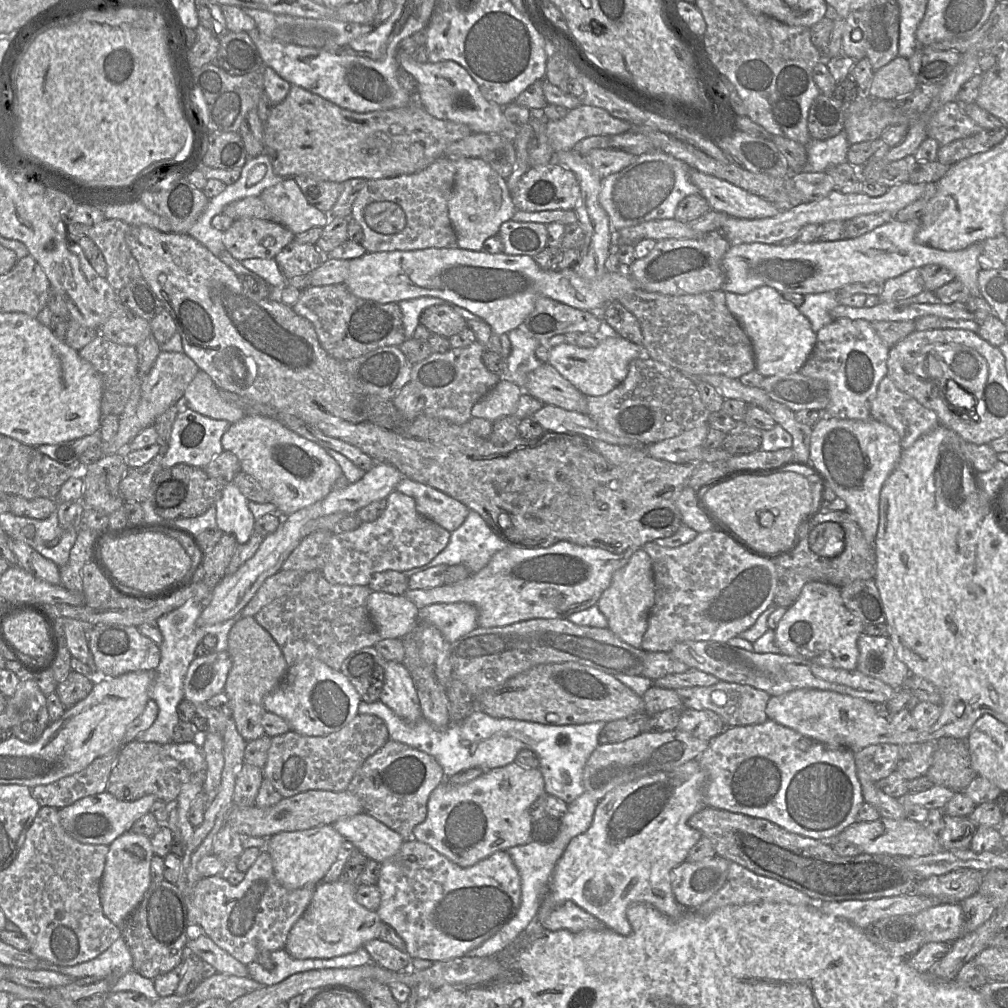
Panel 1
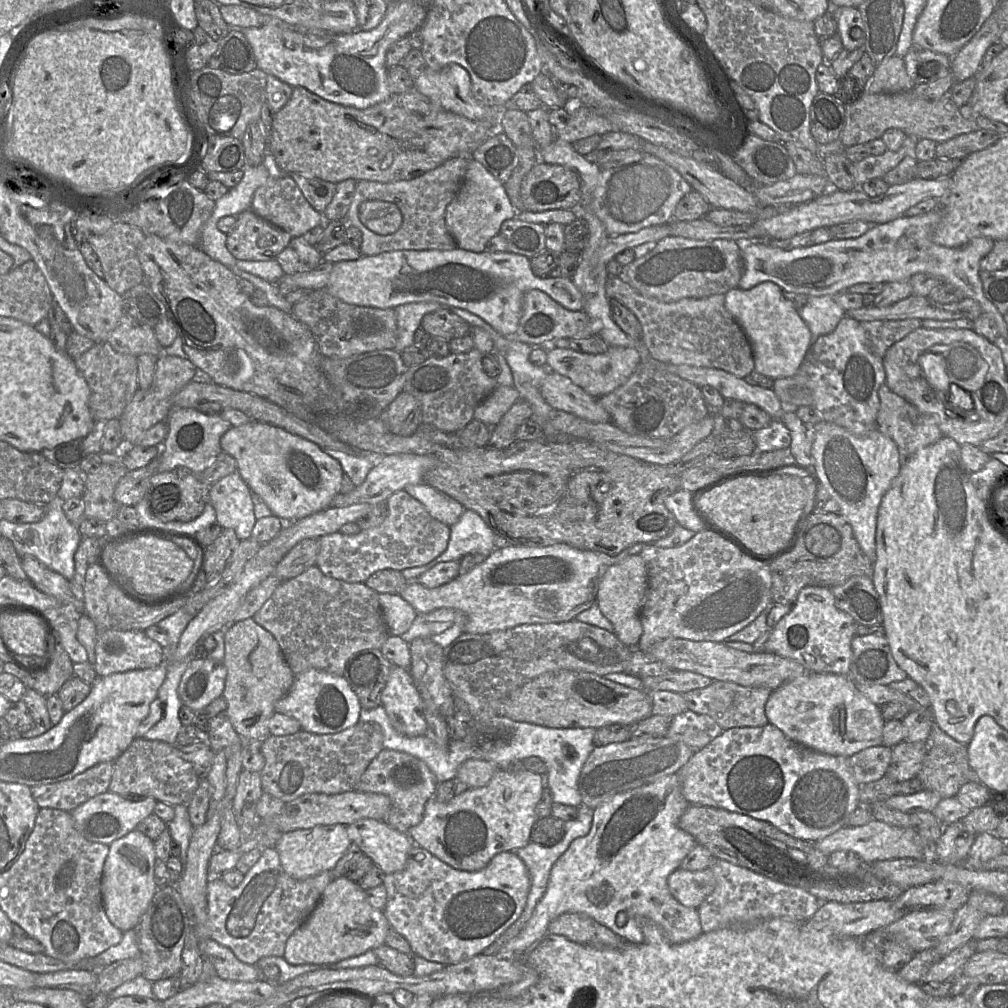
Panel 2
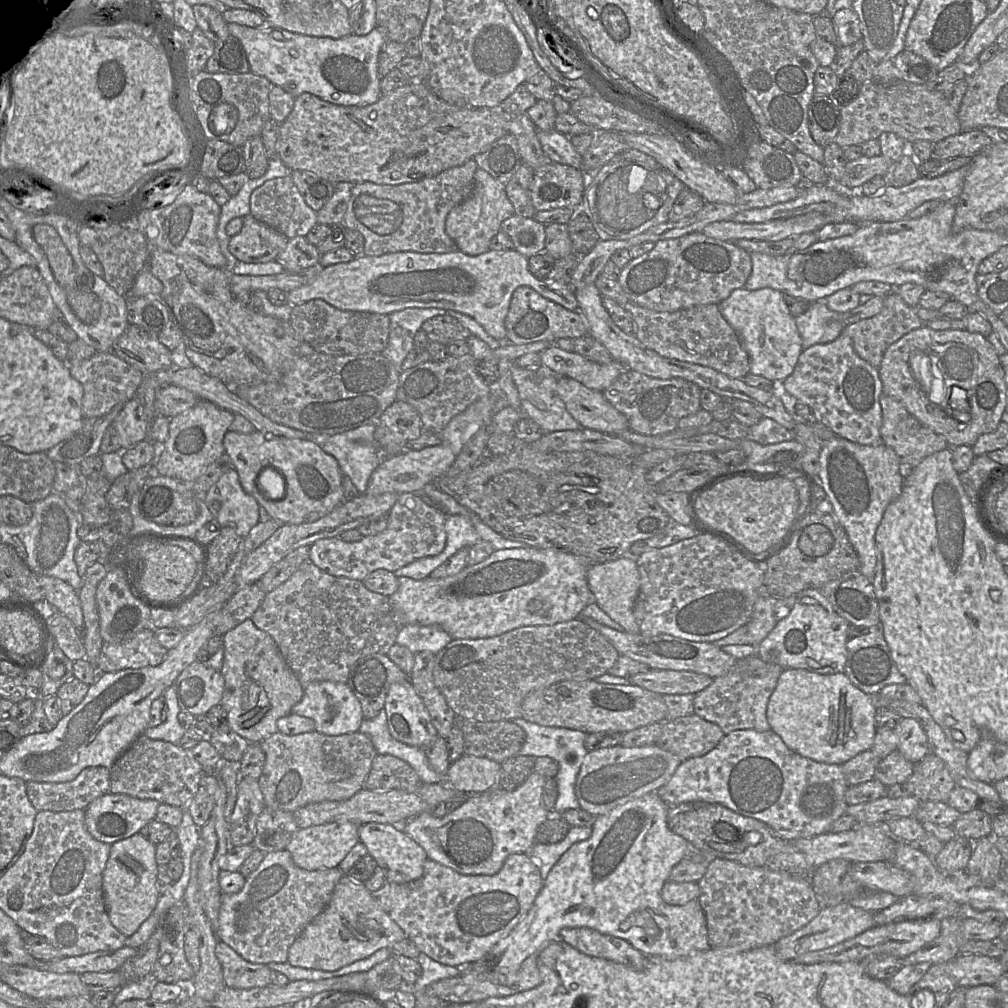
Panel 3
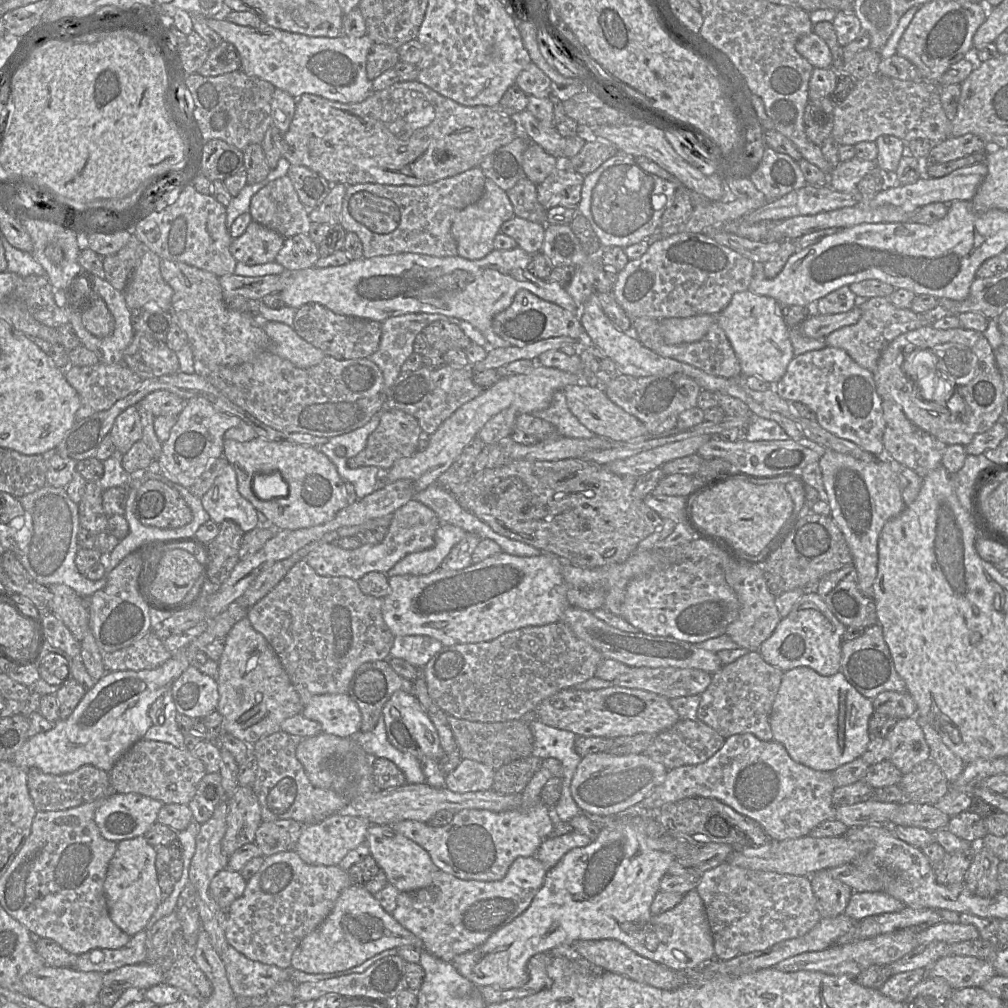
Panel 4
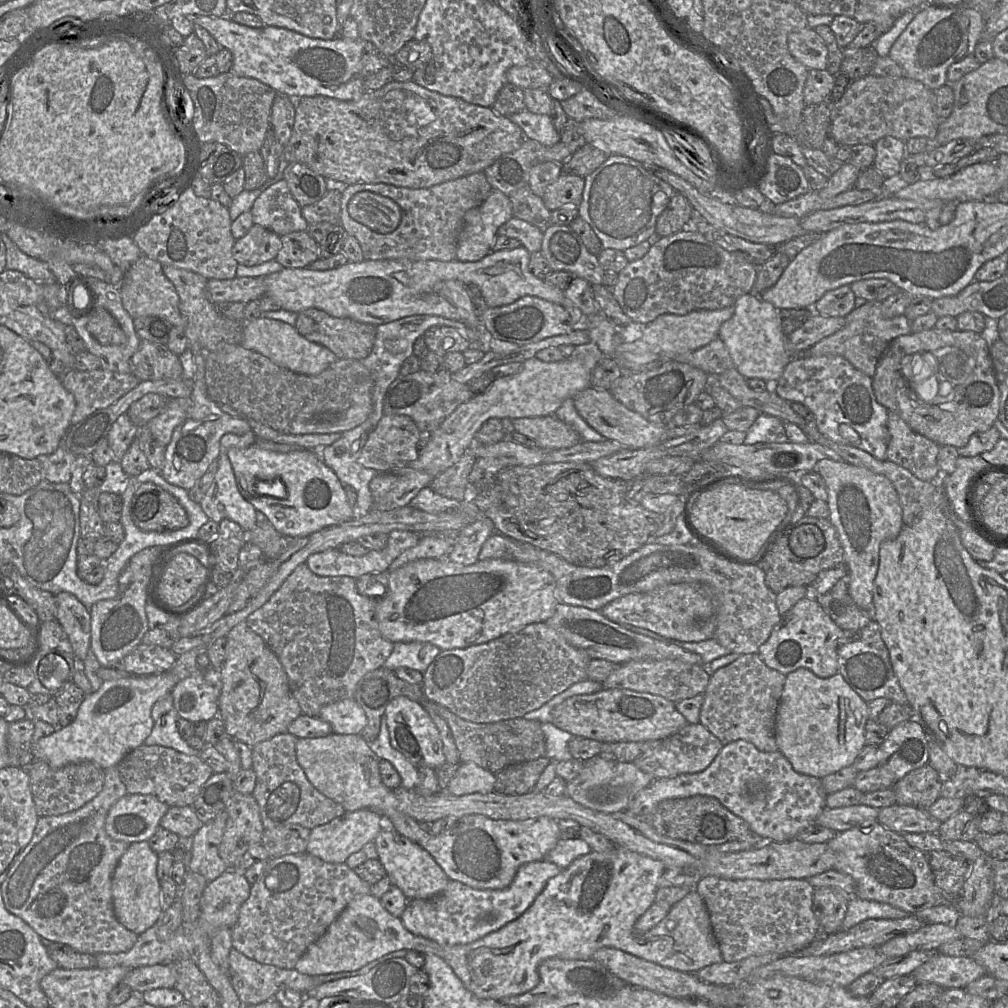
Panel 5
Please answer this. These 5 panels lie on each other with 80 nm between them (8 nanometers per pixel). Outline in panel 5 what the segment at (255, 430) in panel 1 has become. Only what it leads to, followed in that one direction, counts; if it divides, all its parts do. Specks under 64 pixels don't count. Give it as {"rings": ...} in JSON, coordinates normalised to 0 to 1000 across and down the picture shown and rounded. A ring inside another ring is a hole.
{"rings":[[[253,438],[245,444],[229,443],[225,451],[241,494],[264,511],[271,523],[286,535],[304,533],[353,513],[351,504],[345,499],[341,481],[312,446],[294,444],[279,449],[261,445]],[[271,476],[282,480],[283,494],[263,493],[254,489],[254,478]]]}

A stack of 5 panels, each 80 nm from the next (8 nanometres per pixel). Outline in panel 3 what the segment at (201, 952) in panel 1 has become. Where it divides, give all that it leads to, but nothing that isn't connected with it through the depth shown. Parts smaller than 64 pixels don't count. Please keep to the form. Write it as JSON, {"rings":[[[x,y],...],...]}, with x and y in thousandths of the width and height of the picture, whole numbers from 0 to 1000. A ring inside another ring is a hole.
{"rings":[[[216,934],[213,946],[219,955],[223,977],[233,981],[263,979],[269,974],[270,962],[265,956],[243,952],[231,940]]]}

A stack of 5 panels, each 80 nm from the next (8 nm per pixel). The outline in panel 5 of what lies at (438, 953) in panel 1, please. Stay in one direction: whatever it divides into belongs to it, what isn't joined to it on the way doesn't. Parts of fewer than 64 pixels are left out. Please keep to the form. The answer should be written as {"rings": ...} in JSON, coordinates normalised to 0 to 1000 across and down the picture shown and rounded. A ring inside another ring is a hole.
{"rings":[[[542,852],[521,856],[515,860],[506,879],[497,883],[470,882],[457,875],[445,872],[443,880],[437,887],[425,892],[405,893],[397,913],[408,926],[430,933],[437,938],[465,937],[516,910],[539,884],[545,872],[554,868],[558,863]]]}

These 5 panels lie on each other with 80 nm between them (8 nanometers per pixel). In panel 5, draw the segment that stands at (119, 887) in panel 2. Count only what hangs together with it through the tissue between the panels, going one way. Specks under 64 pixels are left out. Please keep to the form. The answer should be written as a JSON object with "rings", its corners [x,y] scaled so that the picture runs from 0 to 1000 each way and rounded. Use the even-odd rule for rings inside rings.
{"rings":[[[147,834],[134,835],[128,837],[112,867],[111,894],[114,909],[122,919],[136,928],[154,918],[162,907],[156,857],[157,847],[150,842]]]}

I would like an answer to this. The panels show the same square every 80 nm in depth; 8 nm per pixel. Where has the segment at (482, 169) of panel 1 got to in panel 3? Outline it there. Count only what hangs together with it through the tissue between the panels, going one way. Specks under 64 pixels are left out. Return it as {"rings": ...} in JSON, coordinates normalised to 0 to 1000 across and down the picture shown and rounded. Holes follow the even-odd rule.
{"rings":[[[473,167],[469,190],[445,210],[441,230],[452,241],[454,248],[466,254],[473,254],[486,247],[486,239],[496,229],[498,220],[509,213],[511,208],[503,195],[502,185],[481,169]]]}

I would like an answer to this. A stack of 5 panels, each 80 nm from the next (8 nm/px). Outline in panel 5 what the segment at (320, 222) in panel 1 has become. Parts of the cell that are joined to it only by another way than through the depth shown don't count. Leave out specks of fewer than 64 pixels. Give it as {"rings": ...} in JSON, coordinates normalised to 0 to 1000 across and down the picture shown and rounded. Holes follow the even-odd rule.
{"rings":[[[280,178],[258,192],[248,210],[252,222],[259,223],[279,235],[293,229],[306,229],[307,221],[299,208],[285,181]]]}

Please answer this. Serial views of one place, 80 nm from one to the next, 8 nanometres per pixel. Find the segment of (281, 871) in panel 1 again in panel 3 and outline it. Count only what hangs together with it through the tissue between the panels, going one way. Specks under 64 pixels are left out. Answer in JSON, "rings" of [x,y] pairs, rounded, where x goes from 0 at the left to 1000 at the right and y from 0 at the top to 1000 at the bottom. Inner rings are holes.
{"rings":[[[328,815],[297,822],[285,840],[294,859],[305,864],[335,860],[356,834],[356,819],[350,815]]]}

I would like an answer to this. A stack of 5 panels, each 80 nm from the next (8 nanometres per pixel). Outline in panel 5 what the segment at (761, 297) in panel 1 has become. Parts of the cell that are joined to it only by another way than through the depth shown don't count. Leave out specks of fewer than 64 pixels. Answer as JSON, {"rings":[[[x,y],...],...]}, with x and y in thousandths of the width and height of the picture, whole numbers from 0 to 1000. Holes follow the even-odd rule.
{"rings":[[[749,291],[738,292],[729,299],[728,312],[714,323],[712,333],[720,342],[728,364],[739,376],[753,375],[766,382],[787,355],[780,347],[782,332],[776,328],[773,308]]]}

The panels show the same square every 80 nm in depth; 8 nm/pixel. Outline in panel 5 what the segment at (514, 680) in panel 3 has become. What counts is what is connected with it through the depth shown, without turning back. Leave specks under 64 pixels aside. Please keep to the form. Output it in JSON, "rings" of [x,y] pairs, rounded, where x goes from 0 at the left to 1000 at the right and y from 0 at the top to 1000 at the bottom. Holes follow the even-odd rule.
{"rings":[[[528,618],[479,639],[437,646],[420,668],[419,683],[426,695],[442,701],[460,714],[471,717],[490,717],[517,712],[568,679],[580,676],[583,674],[582,663],[585,656],[586,652],[579,645],[564,639],[544,619]]]}

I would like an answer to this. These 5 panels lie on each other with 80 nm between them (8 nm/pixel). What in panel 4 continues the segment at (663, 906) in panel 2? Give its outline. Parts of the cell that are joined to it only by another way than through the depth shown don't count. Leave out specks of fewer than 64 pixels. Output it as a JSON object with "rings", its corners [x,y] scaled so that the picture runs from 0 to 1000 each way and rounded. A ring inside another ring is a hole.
{"rings":[[[616,808],[610,811],[611,813],[609,813],[605,816],[605,818],[596,821],[593,830],[589,834],[586,834],[585,837],[580,840],[568,841],[558,850],[558,852],[551,860],[544,863],[538,880],[533,885],[528,896],[521,905],[519,905],[508,915],[488,927],[479,937],[475,938],[467,943],[451,948],[447,955],[457,967],[459,967],[462,971],[464,971],[473,979],[487,978],[489,980],[496,981],[518,980],[525,972],[523,955],[527,949],[535,945],[544,945],[554,939],[565,939],[574,933],[613,933],[635,948],[638,948],[644,952],[652,954],[671,963],[693,963],[693,960],[704,954],[705,952],[709,951],[708,935],[703,920],[703,914],[700,908],[699,900],[695,890],[689,882],[680,887],[676,895],[667,902],[664,902],[654,908],[646,907],[645,899],[655,882],[655,874],[661,867],[664,859],[671,852],[670,849],[664,845],[647,842],[643,839],[643,830],[651,831],[659,828],[657,827],[656,819],[649,813],[648,808]]]}

